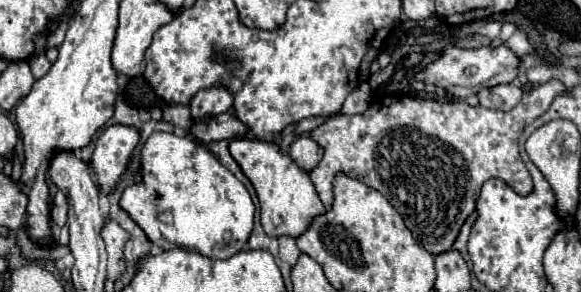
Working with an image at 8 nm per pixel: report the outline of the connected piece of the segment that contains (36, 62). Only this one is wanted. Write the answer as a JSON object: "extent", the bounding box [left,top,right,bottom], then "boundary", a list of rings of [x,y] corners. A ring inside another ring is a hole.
{"extent":[29,53,52,80],"boundary":[[[43,53],[33,57],[30,60],[29,65],[35,80],[38,80],[47,74],[52,64],[47,60],[45,53]]]}

